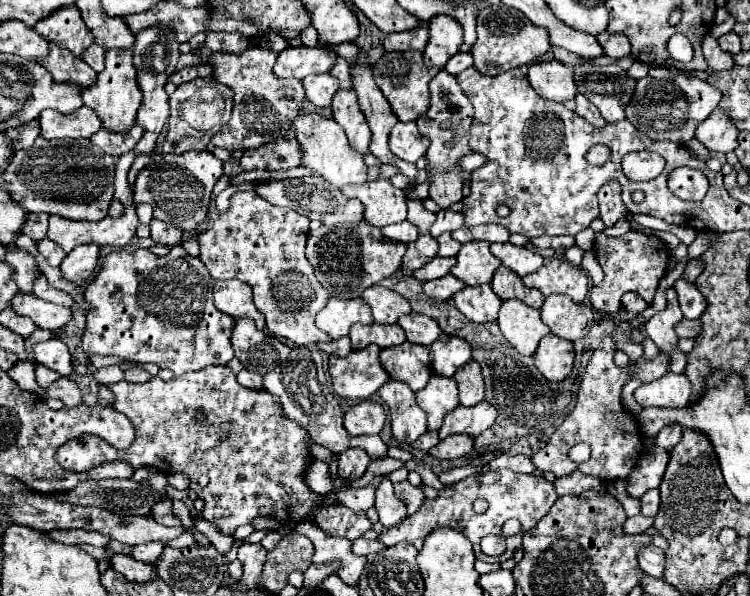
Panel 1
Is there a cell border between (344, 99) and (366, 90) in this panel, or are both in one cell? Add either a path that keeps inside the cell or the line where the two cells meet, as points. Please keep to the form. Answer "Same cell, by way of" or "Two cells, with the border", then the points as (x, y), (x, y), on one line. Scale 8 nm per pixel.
Two cells, with the border (352, 89), (355, 90), (358, 96), (361, 112), (365, 115), (372, 132), (369, 153)

